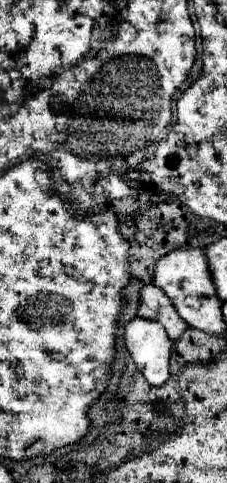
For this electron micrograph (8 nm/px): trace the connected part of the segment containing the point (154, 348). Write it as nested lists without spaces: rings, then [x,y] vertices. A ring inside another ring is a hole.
[[[144,318],[130,320],[124,328],[124,344],[126,344],[126,350],[130,352],[136,368],[142,372],[142,376],[146,378],[148,384],[162,386],[170,378],[168,360],[170,360],[170,352],[172,352],[172,340],[166,336],[166,330],[158,322],[144,320]]]

